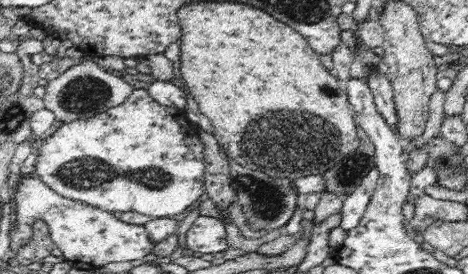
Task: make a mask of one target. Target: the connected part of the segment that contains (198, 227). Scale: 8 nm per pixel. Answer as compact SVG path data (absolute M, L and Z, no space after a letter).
M198 216L189 228L186 238L186 248L194 253L216 254L226 251L227 228L219 218Z

